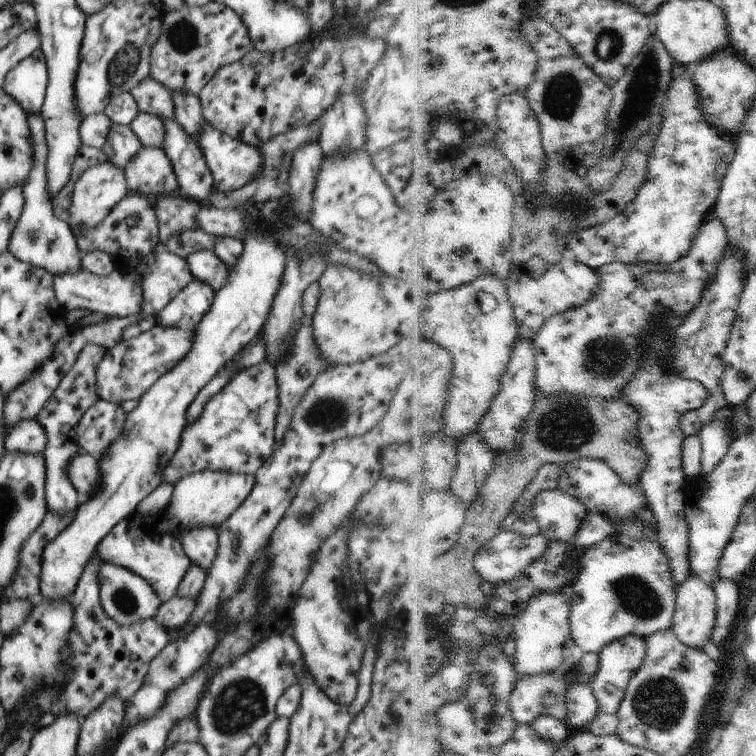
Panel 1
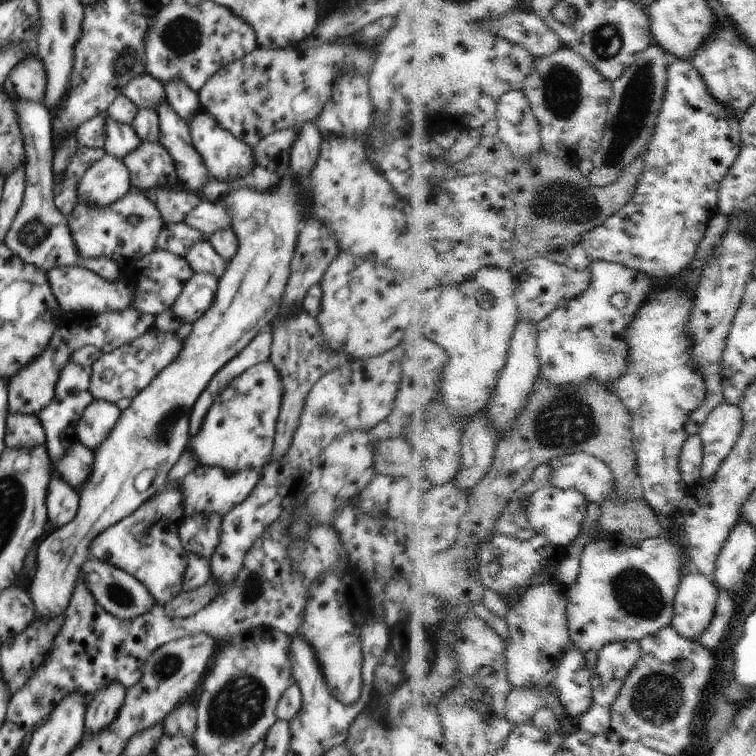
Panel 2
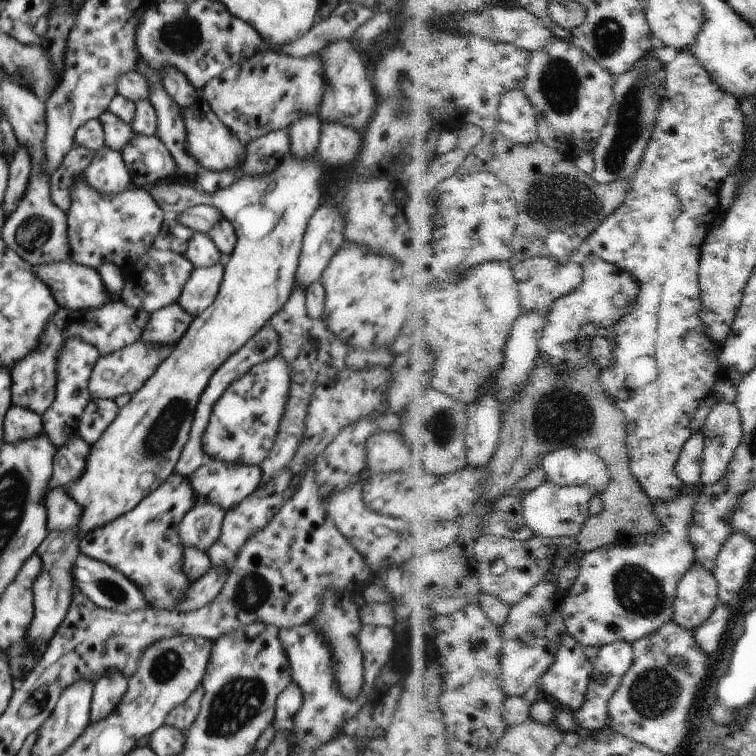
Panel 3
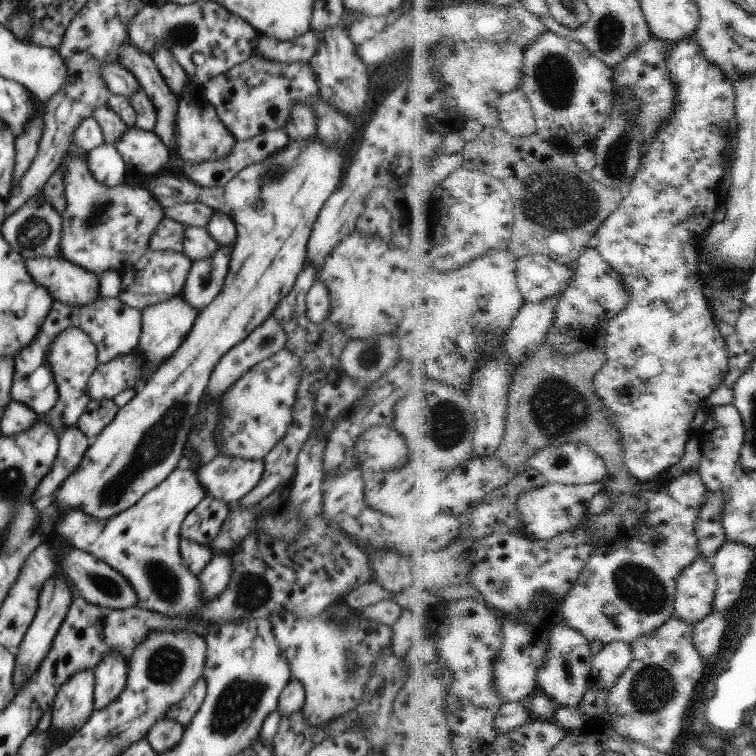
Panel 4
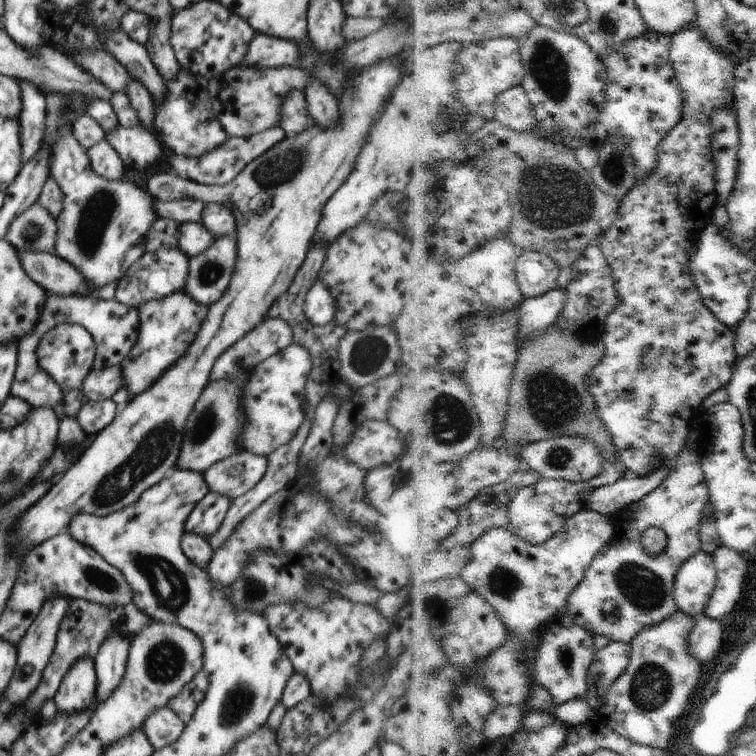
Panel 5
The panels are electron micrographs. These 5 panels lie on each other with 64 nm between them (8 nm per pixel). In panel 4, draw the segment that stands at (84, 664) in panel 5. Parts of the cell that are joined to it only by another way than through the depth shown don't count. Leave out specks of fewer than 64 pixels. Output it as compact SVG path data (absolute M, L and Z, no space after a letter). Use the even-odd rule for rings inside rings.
M86 670L86 672L78 672L78 674L74 674L72 678L68 678L62 686L58 689L58 694L54 699L53 709L51 710L52 720L50 720L50 732L56 732L54 736L54 742L52 742L52 748L48 750L48 752L52 752L54 748L58 748L58 742L66 742L70 736L70 732L78 732L84 724L86 724L86 720L88 720L88 716L92 716L94 711L94 687L95 687L95 675L90 670Z

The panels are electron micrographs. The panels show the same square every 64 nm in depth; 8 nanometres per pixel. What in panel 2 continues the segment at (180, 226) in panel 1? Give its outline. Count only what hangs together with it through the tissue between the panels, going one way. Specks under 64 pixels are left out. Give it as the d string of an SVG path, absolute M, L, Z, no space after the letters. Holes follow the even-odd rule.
M178 184L158 187L151 193L152 200L162 216L163 223L180 223L203 201L203 195Z

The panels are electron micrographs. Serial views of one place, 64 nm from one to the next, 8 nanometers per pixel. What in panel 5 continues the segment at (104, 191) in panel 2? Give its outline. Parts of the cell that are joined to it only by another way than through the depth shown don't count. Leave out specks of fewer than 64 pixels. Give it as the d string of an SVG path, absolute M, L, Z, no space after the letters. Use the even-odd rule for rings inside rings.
M104 138L98 144L87 149L88 158L92 165L92 170L106 178L106 180L120 180L126 171L124 161L120 158L118 151L112 148Z

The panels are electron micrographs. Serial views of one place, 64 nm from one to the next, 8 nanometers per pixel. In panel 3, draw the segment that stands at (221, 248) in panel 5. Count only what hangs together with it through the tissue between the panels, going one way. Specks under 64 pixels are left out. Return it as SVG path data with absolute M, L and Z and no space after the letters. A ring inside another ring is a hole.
M218 262L214 266L196 267L192 270L183 287L177 304L193 316L200 315L216 298L218 286L222 282L224 264Z

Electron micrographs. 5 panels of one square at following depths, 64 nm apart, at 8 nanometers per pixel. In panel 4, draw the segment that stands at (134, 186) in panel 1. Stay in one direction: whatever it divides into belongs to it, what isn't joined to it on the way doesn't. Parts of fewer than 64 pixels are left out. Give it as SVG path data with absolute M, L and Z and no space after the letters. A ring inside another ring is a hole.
M128 127L113 145L122 155L127 174L134 177L153 177L164 170L170 159L169 148L156 133L136 127Z

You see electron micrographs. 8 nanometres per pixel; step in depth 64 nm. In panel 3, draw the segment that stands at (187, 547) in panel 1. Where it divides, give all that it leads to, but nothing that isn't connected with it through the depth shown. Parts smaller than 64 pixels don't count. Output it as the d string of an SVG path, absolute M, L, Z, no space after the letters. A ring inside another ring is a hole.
M197 503L180 522L179 536L183 546L208 551L221 534L226 510L213 503Z

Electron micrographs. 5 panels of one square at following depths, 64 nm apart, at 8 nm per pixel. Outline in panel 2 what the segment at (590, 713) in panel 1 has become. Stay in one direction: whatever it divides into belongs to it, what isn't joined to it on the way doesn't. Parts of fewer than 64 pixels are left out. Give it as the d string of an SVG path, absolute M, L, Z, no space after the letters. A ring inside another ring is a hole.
M577 645L563 657L550 686L559 691L568 717L578 721L593 706L594 676L587 654Z

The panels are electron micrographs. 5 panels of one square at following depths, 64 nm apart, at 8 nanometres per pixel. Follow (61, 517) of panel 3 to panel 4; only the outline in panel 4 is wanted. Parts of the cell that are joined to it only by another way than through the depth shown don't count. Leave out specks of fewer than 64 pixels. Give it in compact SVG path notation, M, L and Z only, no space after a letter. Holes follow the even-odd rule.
M178 466L168 476L168 480L164 480L162 484L158 484L154 490L150 490L148 494L144 494L134 508L128 508L126 512L117 514L112 518L100 520L92 518L84 512L76 512L70 510L64 514L64 518L60 520L60 524L56 524L56 530L78 550L83 550L92 554L93 557L107 562L108 566L120 572L124 578L134 588L138 596L138 607L152 612L158 612L162 616L168 618L190 618L194 616L198 610L202 610L202 606L206 602L202 602L202 594L200 594L200 580L198 576L194 576L186 564L180 552L181 526L184 518L192 509L206 496L204 486L200 484L195 470L188 470L186 467Z

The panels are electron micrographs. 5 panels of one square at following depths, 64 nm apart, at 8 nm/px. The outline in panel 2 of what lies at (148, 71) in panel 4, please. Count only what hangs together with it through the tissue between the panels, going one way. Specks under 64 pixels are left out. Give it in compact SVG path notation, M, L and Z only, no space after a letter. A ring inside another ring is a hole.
M159 103L155 108L159 121L159 144L174 160L179 184L200 193L210 174L202 158L193 148L190 130L169 103Z

